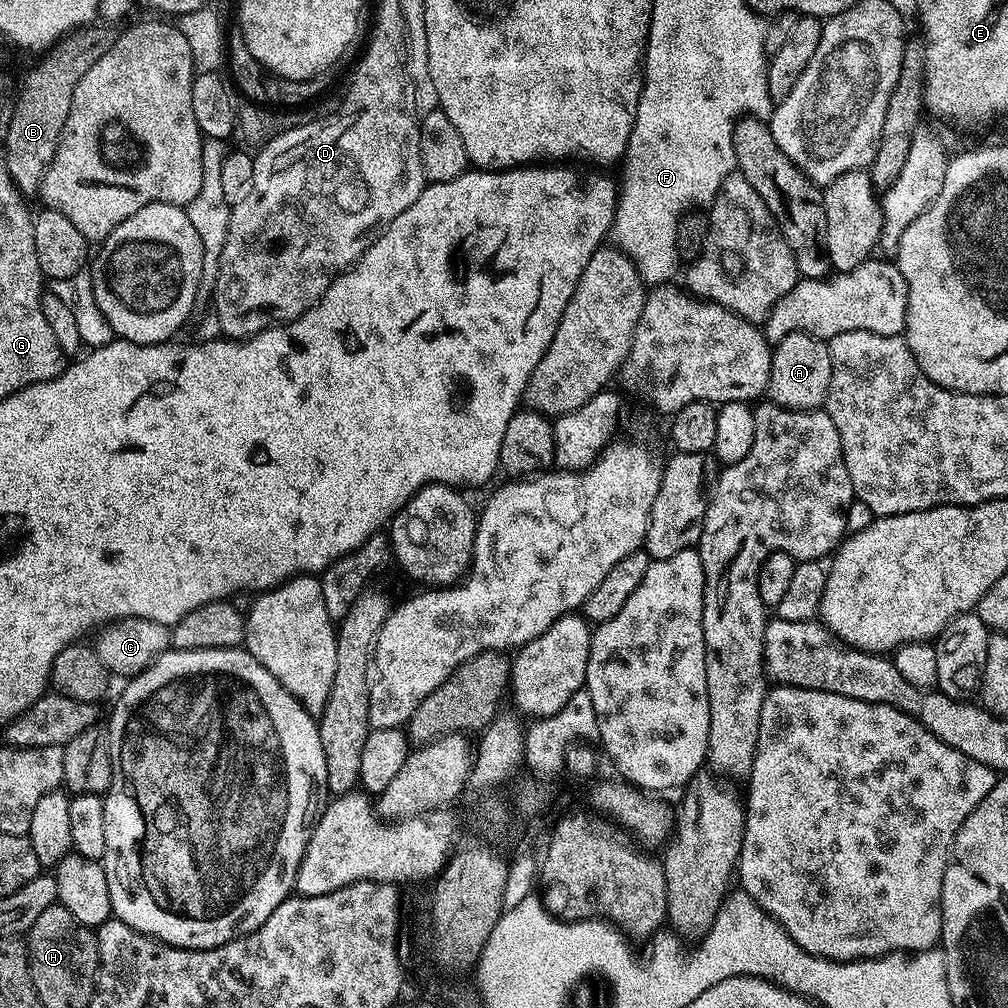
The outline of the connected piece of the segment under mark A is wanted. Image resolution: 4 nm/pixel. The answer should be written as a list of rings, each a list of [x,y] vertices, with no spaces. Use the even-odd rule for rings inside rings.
[[[805,332],[786,334],[772,349],[767,399],[779,408],[793,408],[799,412],[819,409],[830,386],[830,350],[825,341]]]

